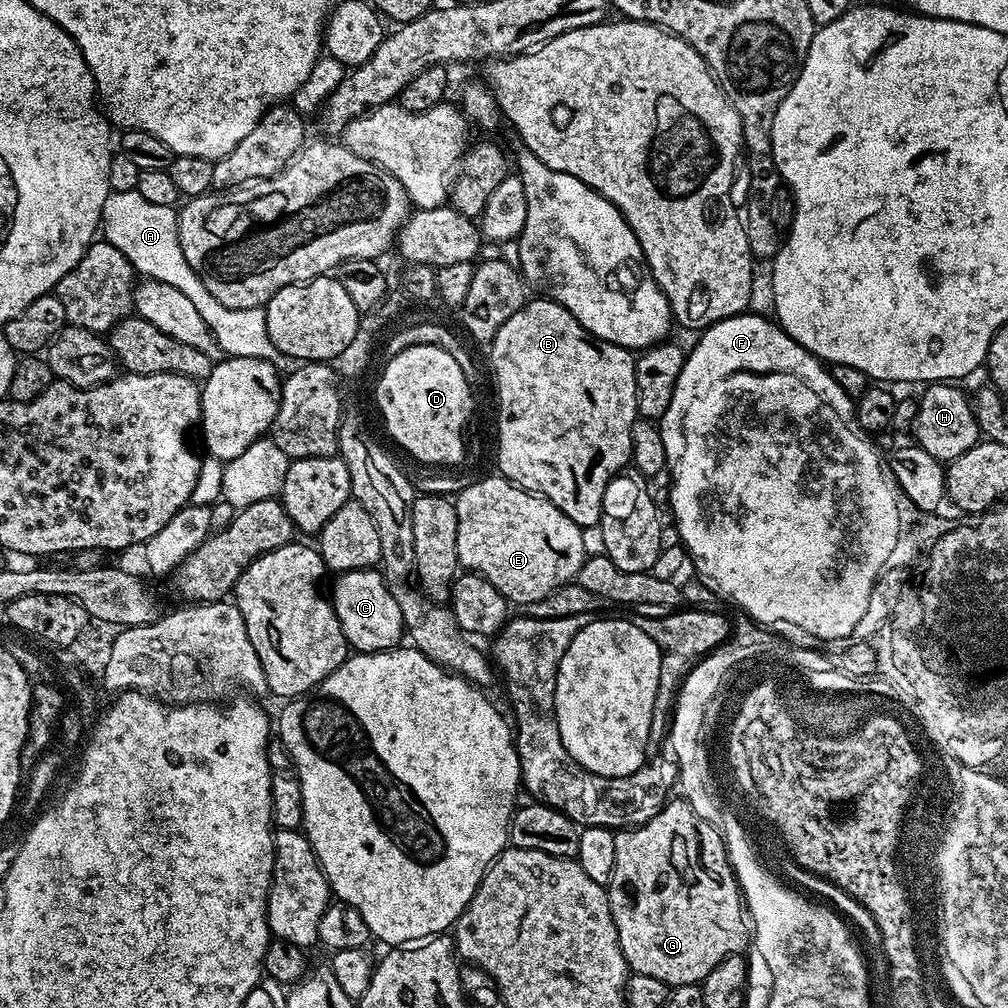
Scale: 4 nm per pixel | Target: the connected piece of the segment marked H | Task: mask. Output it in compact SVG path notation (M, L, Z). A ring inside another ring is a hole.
M933 382L923 389L916 405L915 443L934 459L947 462L966 454L975 444L979 444L982 433L976 421L976 409L970 396L952 382Z

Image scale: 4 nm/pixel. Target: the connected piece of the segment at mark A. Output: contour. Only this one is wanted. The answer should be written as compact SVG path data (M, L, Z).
M109 191L106 206L102 206L100 215L103 239L110 246L122 250L133 268L141 277L174 286L194 302L195 309L205 320L209 332L216 338L219 351L225 357L262 358L273 362L281 359L279 350L268 333L264 308L236 310L222 306L202 282L200 275L186 262L178 236L178 212L170 206L154 206L137 192Z

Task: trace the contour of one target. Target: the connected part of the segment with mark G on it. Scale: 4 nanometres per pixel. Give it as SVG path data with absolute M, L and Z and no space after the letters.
M683 798L669 799L660 812L654 814L654 818L650 818L645 824L638 824L635 827L616 832L614 838L614 874L612 881L606 887L610 910L614 914L614 926L618 930L618 942L622 946L622 954L626 958L628 967L633 973L650 974L650 978L658 978L658 982L666 982L670 986L699 985L700 981L706 978L706 974L710 974L710 970L714 970L714 966L718 966L718 962L722 962L728 956L739 956L749 947L750 924L746 919L746 905L740 895L740 886L736 882L736 876L728 861L728 852L724 848L725 841L725 837L717 833L710 822L700 818L691 809L688 801Z

